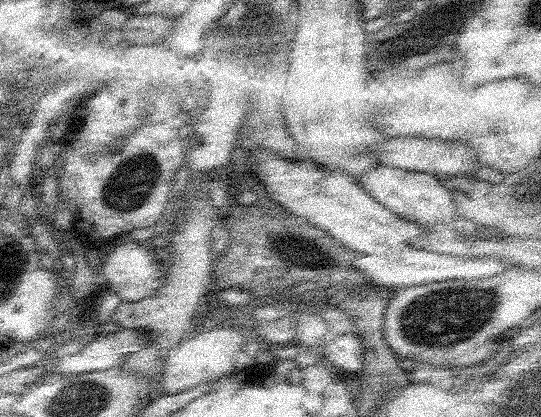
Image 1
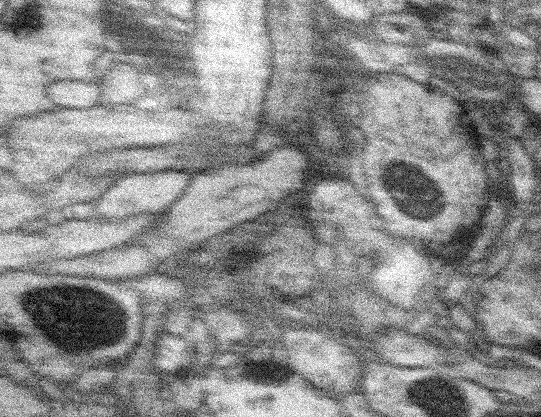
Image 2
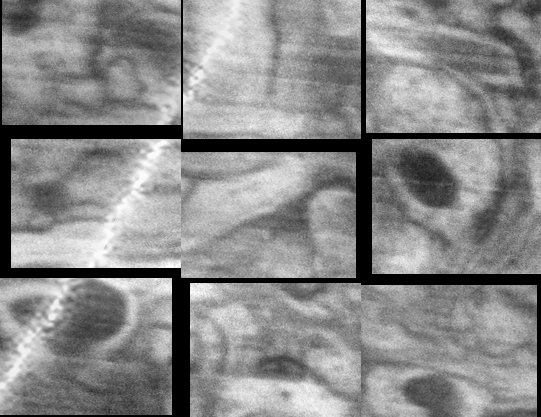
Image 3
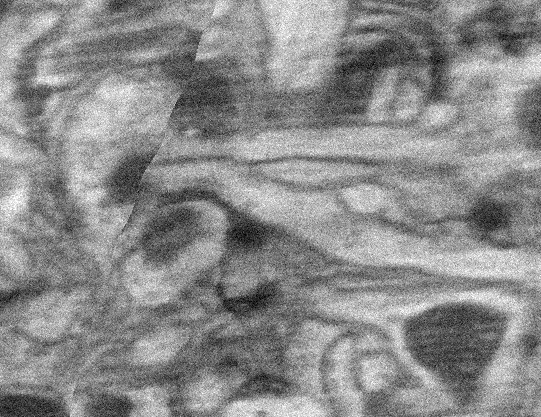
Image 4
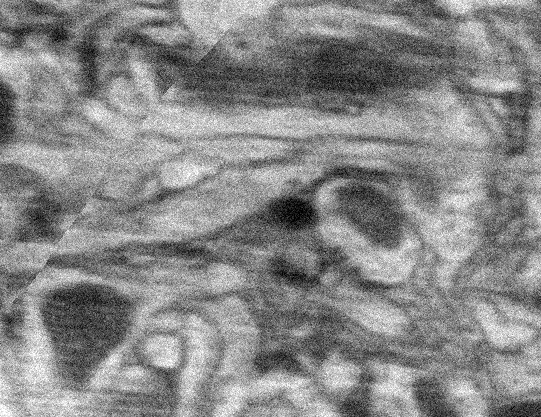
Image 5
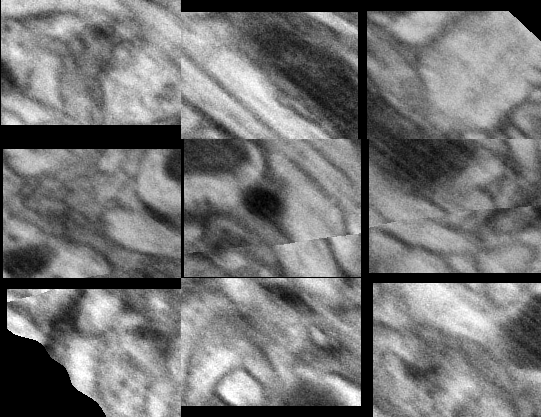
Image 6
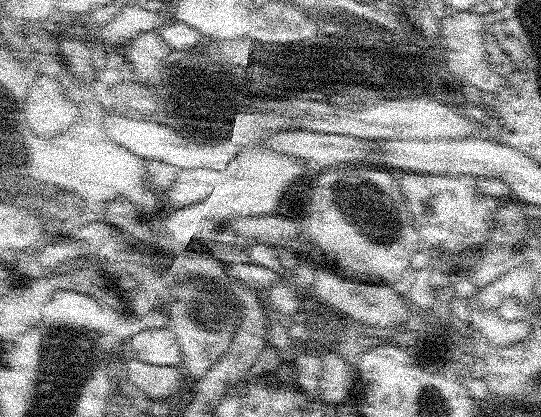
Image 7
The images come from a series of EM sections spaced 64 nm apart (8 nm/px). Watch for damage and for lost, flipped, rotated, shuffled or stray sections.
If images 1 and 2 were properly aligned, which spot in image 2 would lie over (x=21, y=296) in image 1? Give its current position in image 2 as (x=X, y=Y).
(x=521, y=302)

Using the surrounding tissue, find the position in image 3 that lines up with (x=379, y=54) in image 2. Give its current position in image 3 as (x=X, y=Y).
(x=388, y=39)

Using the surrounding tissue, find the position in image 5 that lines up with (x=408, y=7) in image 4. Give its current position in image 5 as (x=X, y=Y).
(x=119, y=0)

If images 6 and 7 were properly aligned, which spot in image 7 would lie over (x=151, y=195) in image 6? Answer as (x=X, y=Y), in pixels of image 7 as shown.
(x=386, y=270)

